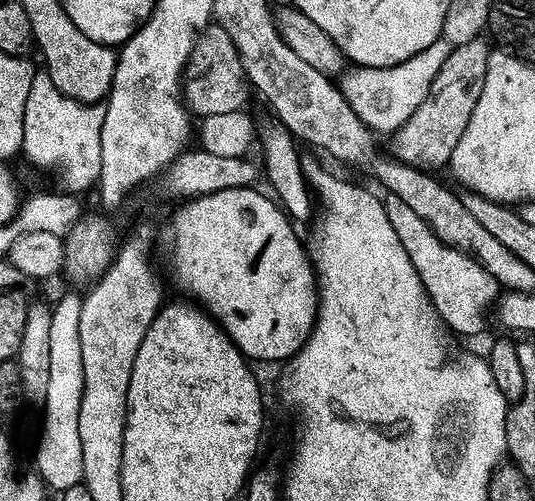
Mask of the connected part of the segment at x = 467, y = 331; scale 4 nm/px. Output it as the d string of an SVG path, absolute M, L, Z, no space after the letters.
M387 194L385 198L384 206L388 221L392 224L392 229L396 229L400 245L408 249L409 261L416 269L426 295L443 324L449 330L454 329L462 335L478 334L484 327L482 315L487 305L491 302L492 305L497 300L500 291L497 281L474 258L442 243L433 229L400 197Z

